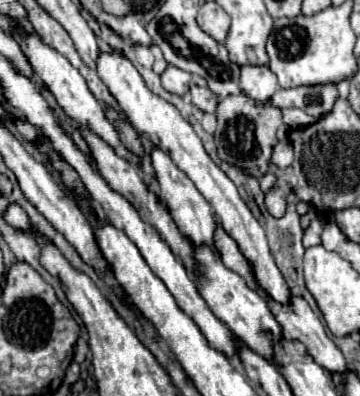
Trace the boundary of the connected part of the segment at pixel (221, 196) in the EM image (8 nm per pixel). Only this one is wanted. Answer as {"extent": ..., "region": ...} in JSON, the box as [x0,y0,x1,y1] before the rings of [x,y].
{"extent":[96,50,290,302],"region":[[[120,50],[100,52],[100,56],[96,58],[96,68],[98,68],[98,74],[100,74],[102,82],[108,86],[110,94],[116,98],[120,110],[126,114],[130,124],[140,134],[148,136],[160,150],[170,154],[174,164],[182,172],[188,174],[188,178],[194,182],[194,186],[200,190],[200,194],[210,202],[210,206],[214,208],[216,216],[220,218],[220,224],[224,226],[224,230],[228,230],[232,234],[232,238],[238,242],[242,254],[252,262],[254,274],[256,274],[256,282],[260,282],[260,288],[270,298],[274,298],[278,302],[286,302],[290,298],[290,290],[288,290],[288,286],[286,286],[278,266],[274,264],[274,258],[270,254],[270,248],[268,248],[268,242],[266,242],[262,226],[258,224],[258,220],[252,216],[252,212],[248,210],[248,206],[240,198],[234,182],[206,154],[200,138],[196,136],[192,126],[180,116],[176,106],[166,102],[166,100],[162,100],[160,96],[156,96],[146,86],[146,82],[142,80],[142,76],[134,68],[134,64]]]}

